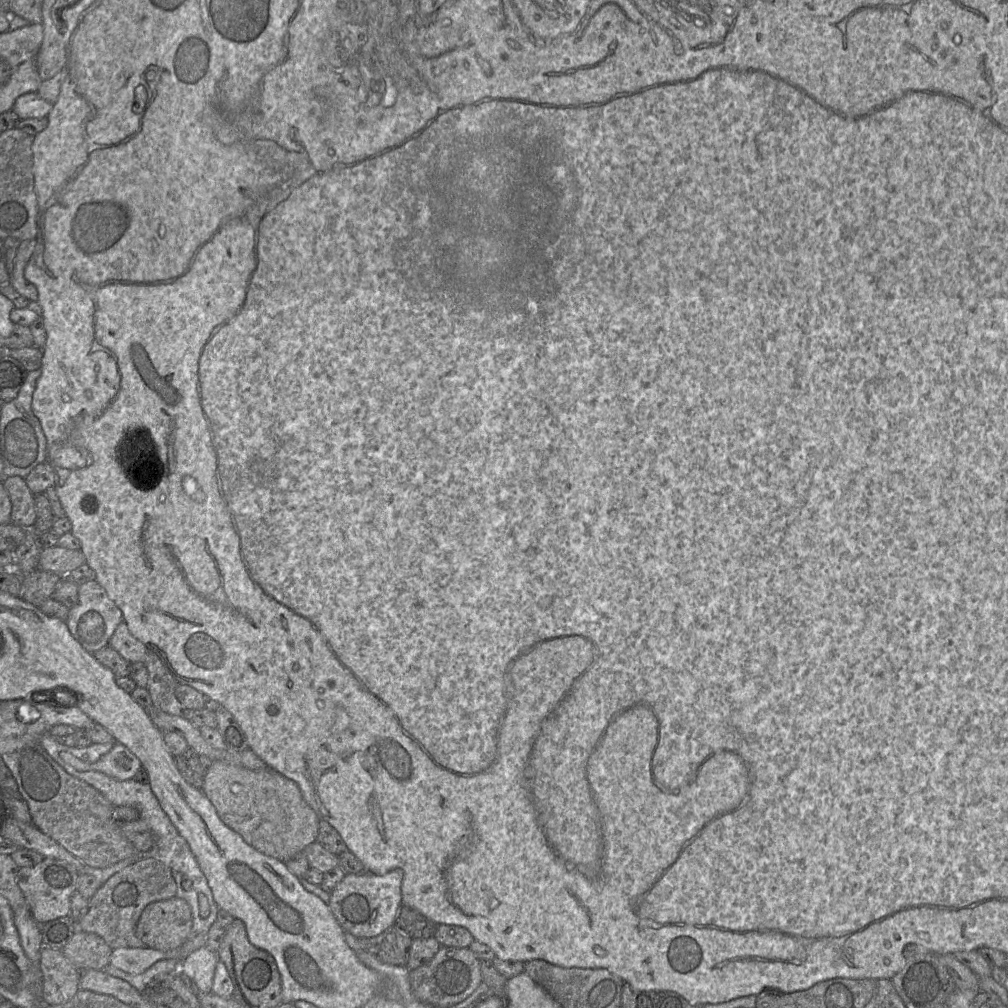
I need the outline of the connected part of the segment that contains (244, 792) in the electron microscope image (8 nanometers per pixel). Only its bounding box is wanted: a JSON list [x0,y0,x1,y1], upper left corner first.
[201,761,319,863]

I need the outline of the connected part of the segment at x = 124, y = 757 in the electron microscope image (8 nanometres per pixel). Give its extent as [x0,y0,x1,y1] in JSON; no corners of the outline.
[91,743,141,781]

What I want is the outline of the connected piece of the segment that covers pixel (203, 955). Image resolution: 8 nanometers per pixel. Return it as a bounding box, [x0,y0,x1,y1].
[179,946,218,993]

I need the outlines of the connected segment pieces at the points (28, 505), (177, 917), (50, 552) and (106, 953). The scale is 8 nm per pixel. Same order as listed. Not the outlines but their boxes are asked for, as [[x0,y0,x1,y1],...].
[[2,476,36,529],[136,897,192,951],[38,545,86,577],[63,930,112,971]]

